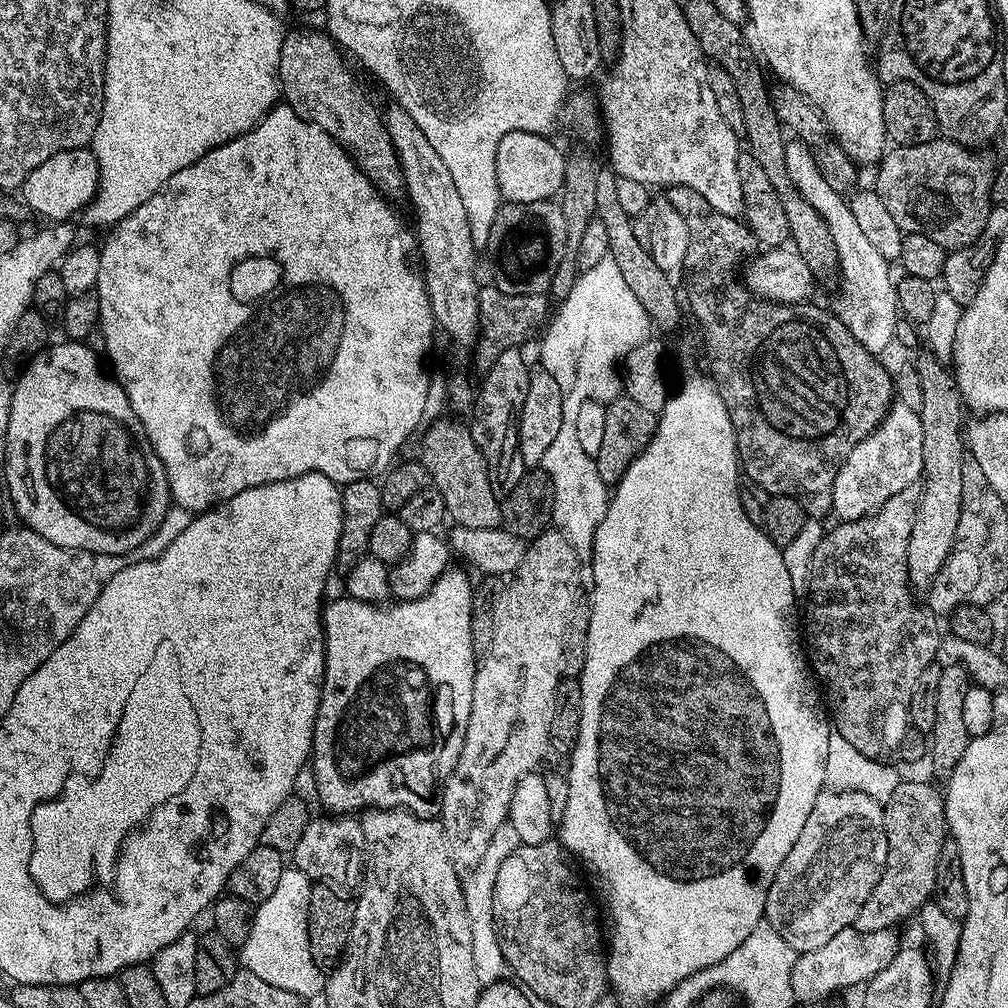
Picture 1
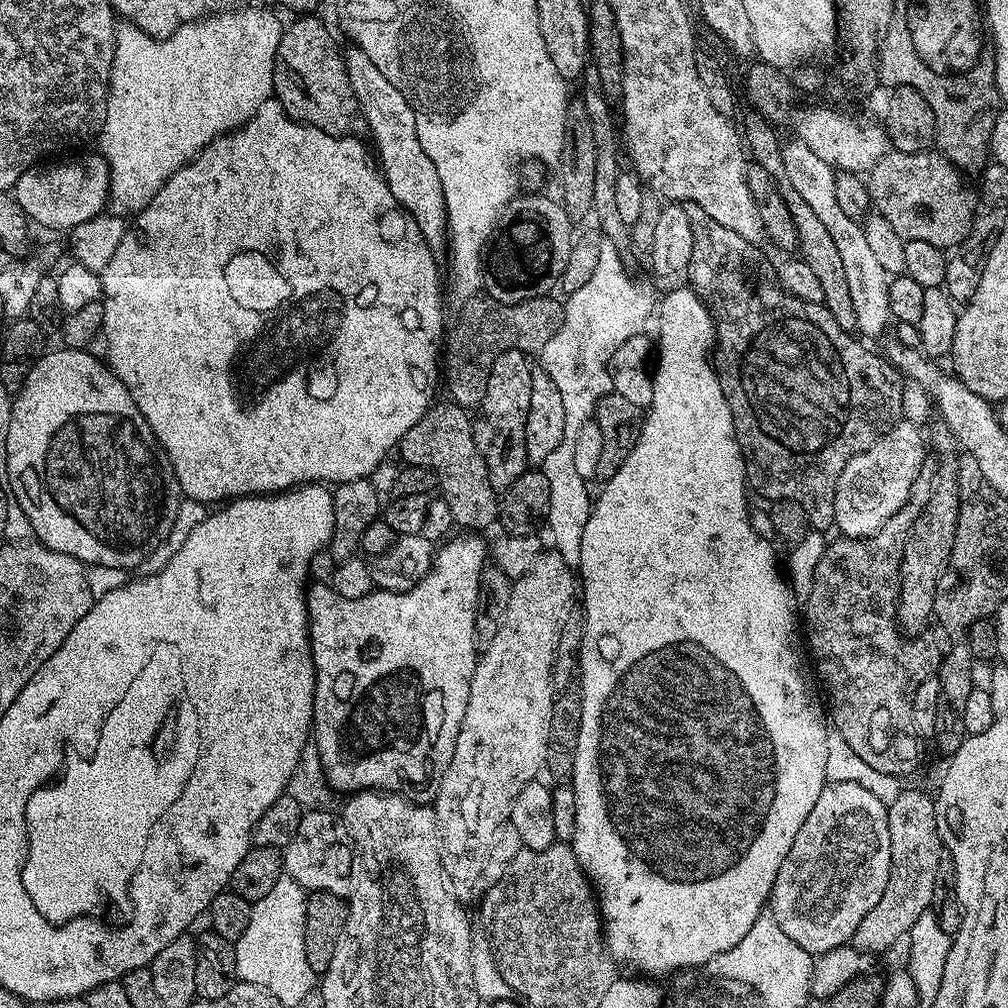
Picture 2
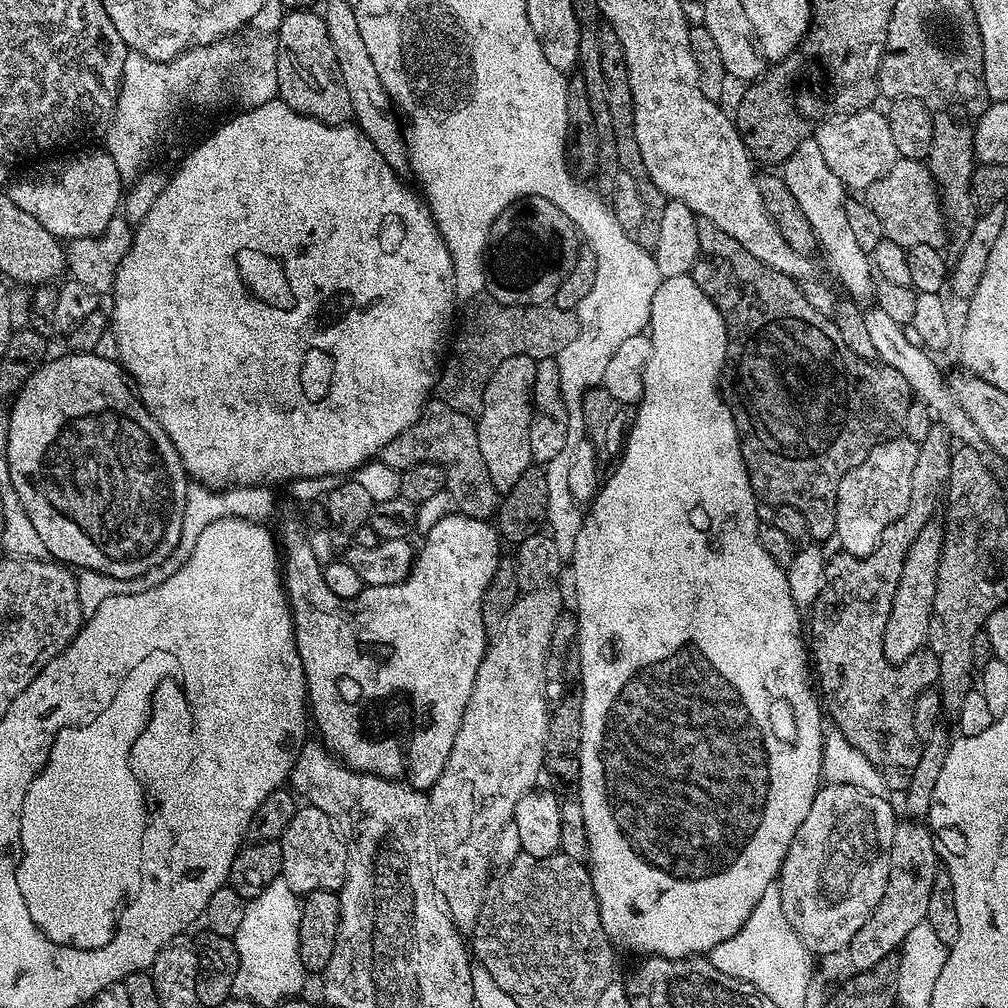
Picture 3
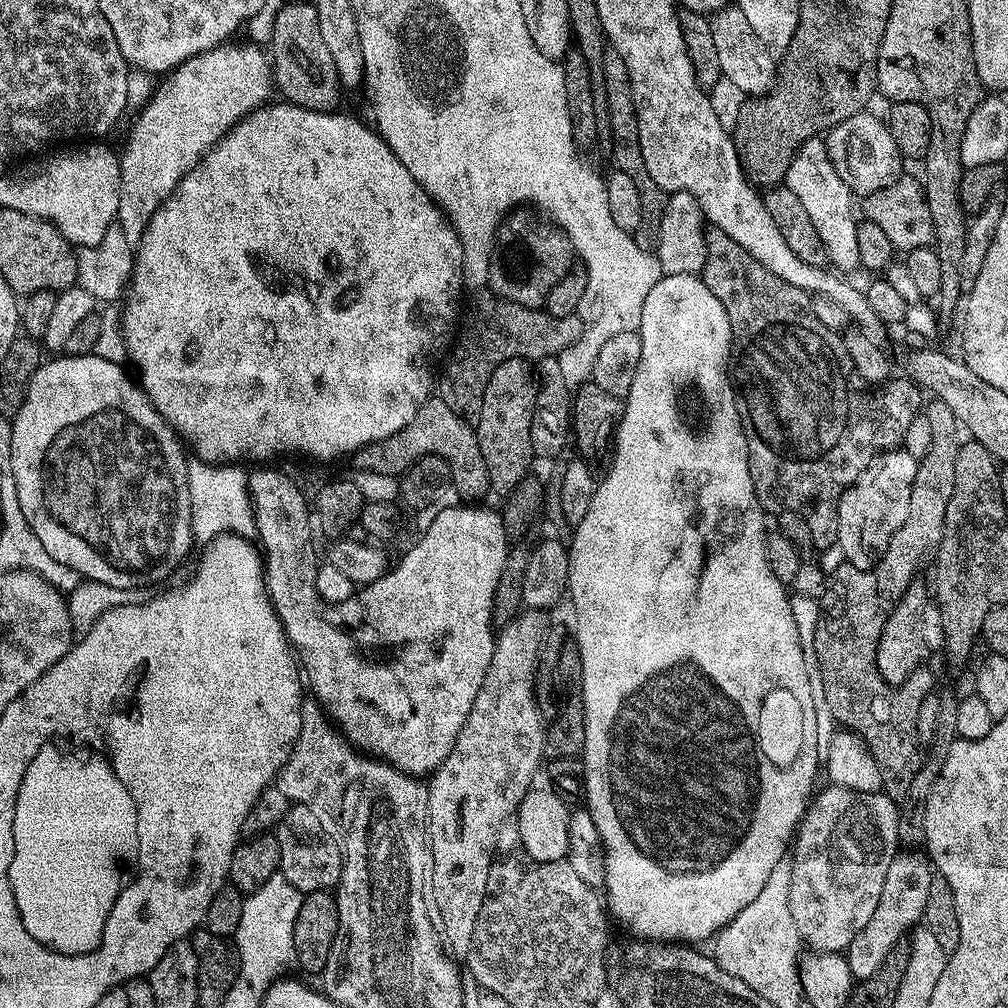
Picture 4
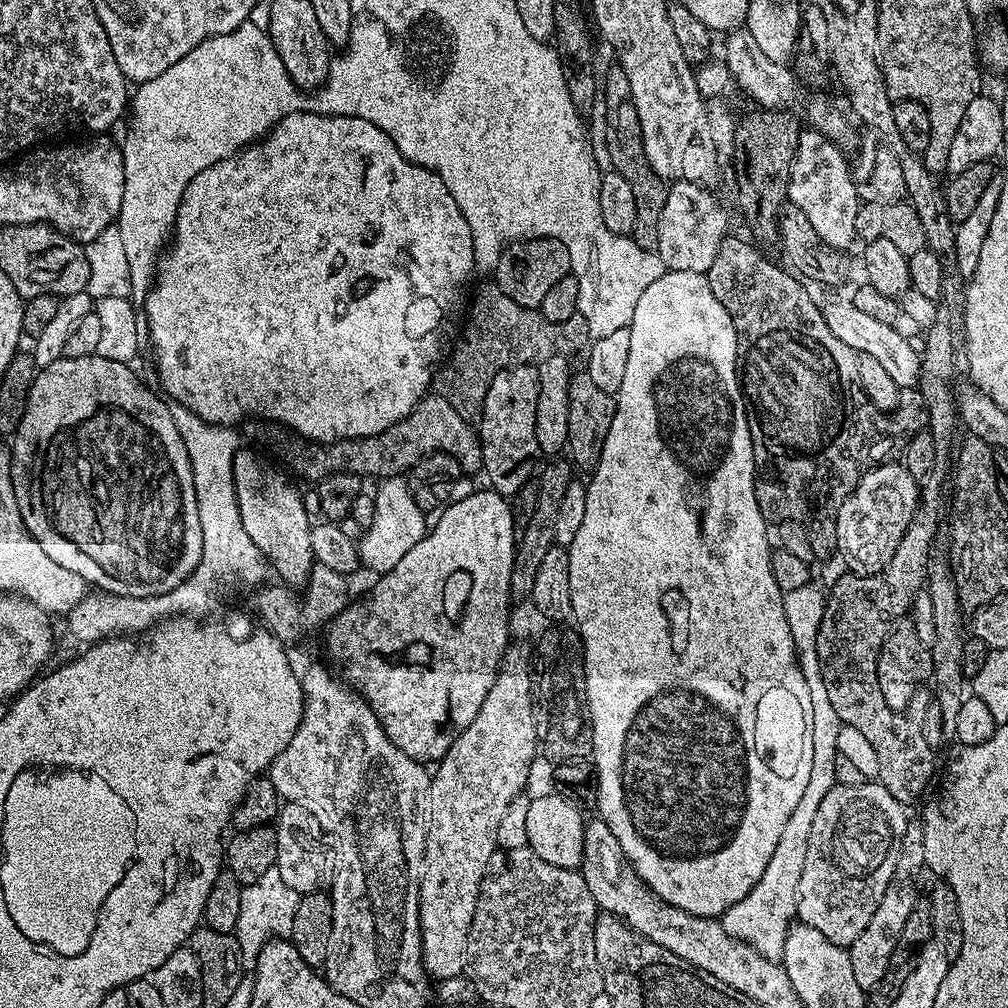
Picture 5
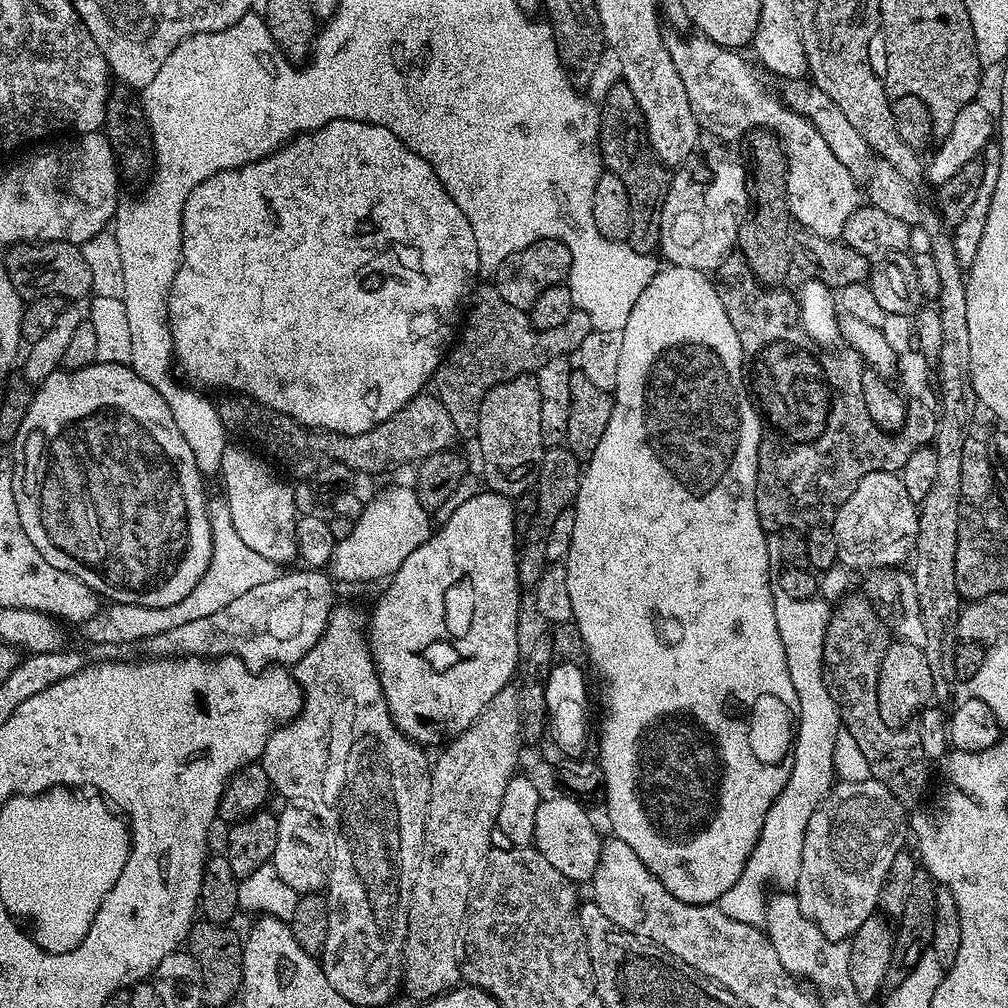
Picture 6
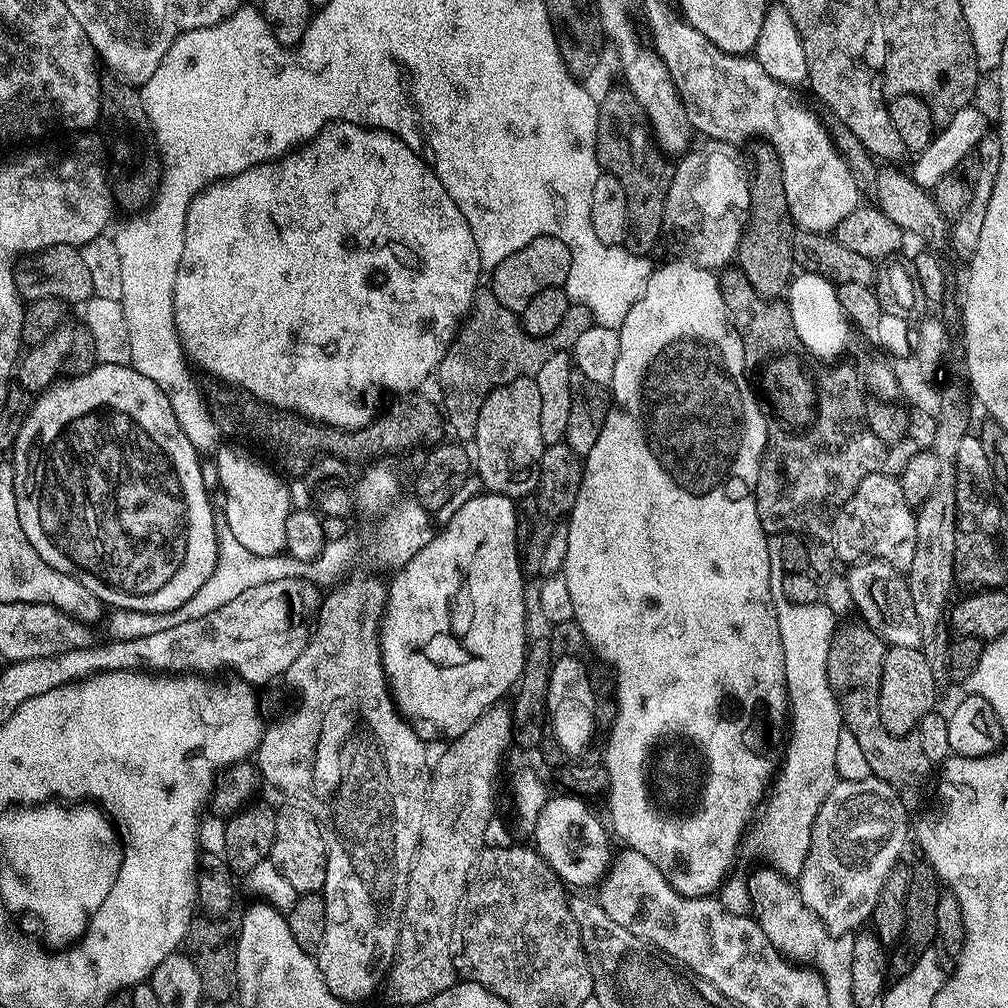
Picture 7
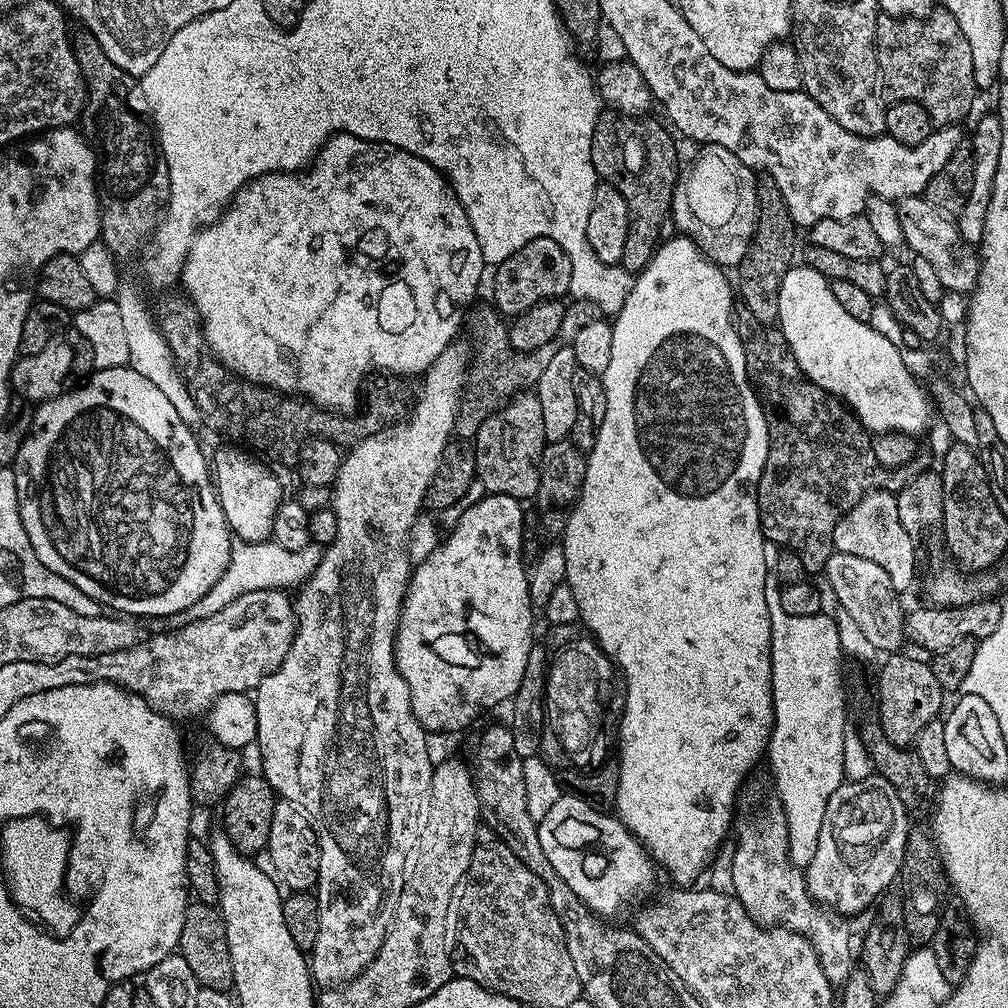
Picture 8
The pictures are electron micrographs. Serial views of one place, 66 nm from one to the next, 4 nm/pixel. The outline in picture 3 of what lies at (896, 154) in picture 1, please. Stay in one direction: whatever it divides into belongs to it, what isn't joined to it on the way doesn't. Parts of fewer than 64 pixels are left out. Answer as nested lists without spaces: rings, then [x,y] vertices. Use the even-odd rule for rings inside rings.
[[[903,158],[897,159],[894,166],[890,166],[890,170],[886,170],[886,174],[882,174],[882,178],[878,178],[878,182],[874,182],[866,189],[866,202],[874,210],[874,214],[878,214],[878,222],[882,222],[882,230],[887,239],[893,240],[898,246],[904,249],[910,249],[914,246],[934,246],[938,249],[943,249],[946,244],[946,233],[944,230],[944,215],[940,209],[940,193],[936,190],[936,184],[932,181],[932,170],[923,160],[906,160]]]

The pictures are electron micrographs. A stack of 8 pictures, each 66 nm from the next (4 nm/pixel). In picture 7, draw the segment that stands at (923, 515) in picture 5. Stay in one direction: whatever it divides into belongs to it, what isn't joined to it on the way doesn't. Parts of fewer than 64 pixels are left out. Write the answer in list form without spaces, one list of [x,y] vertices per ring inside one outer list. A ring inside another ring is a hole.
[[[857,626],[854,629],[841,627],[833,636],[832,645],[830,646],[828,681],[840,707],[840,718],[843,727],[852,731],[858,740],[871,775],[890,785],[898,794],[904,808],[915,810],[924,800],[924,787],[928,784],[928,771],[933,771],[934,766],[926,758],[926,754],[922,754],[922,746],[918,746],[911,739],[902,736],[891,736],[887,730],[880,727],[878,698],[880,697],[880,678],[881,674],[883,674],[882,666],[884,665],[885,651],[884,641],[875,636],[870,629],[863,626]]]

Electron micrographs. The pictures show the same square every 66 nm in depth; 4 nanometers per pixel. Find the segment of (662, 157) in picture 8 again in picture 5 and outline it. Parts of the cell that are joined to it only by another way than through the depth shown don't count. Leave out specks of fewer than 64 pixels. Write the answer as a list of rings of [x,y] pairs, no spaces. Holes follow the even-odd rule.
[[[612,66],[608,73],[602,76],[602,104],[604,100],[604,124],[608,129],[604,132],[604,148],[608,151],[608,160],[611,171],[622,174],[626,182],[630,182],[630,191],[634,194],[634,206],[638,209],[636,215],[636,228],[632,231],[631,238],[642,250],[655,252],[658,246],[658,221],[662,219],[662,206],[666,206],[669,185],[663,178],[653,170],[650,162],[644,153],[644,143],[642,142],[642,126],[638,122],[638,110],[632,101],[630,94],[630,82],[626,79],[626,70],[619,66]]]

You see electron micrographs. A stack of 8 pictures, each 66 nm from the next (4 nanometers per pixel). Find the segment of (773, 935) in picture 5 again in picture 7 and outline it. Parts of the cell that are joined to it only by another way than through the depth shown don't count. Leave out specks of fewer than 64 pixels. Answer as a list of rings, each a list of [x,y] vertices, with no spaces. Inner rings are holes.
[[[782,595],[775,597],[778,630],[784,655],[784,687],[786,689],[786,708],[790,713],[786,728],[788,745],[784,748],[784,765],[779,765],[766,800],[768,813],[764,816],[764,825],[760,832],[764,835],[764,850],[771,867],[789,878],[798,878],[802,874],[802,866],[806,862],[806,854],[810,854],[810,838],[814,830],[814,818],[818,810],[822,810],[822,802],[834,790],[838,779],[835,768],[839,732],[842,729],[840,707],[832,687],[828,681],[828,655],[832,638],[838,631],[838,617],[823,602],[810,606],[794,606],[786,602]]]

